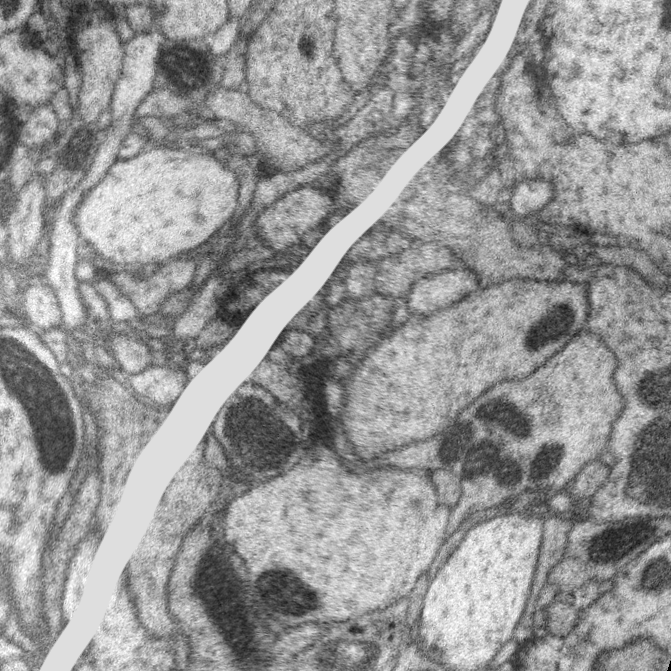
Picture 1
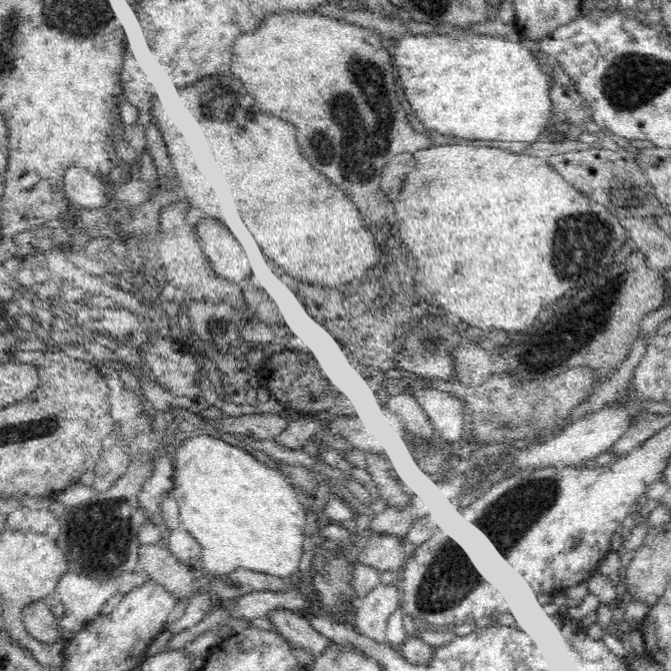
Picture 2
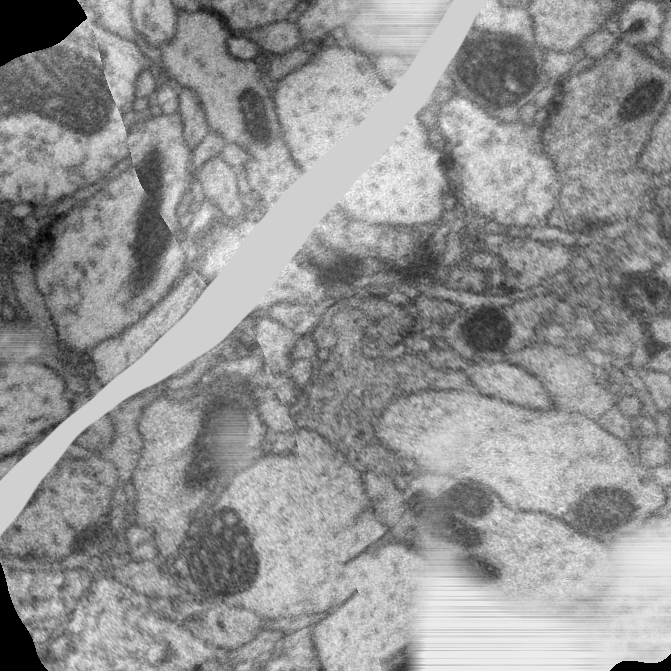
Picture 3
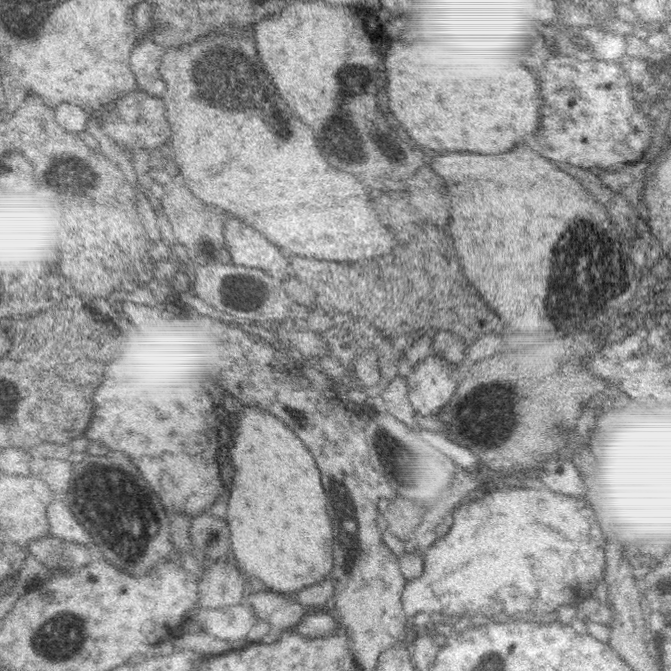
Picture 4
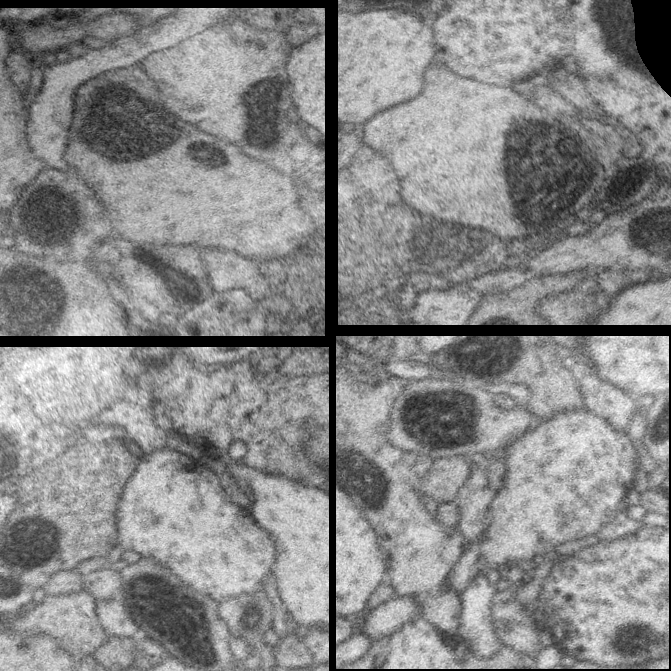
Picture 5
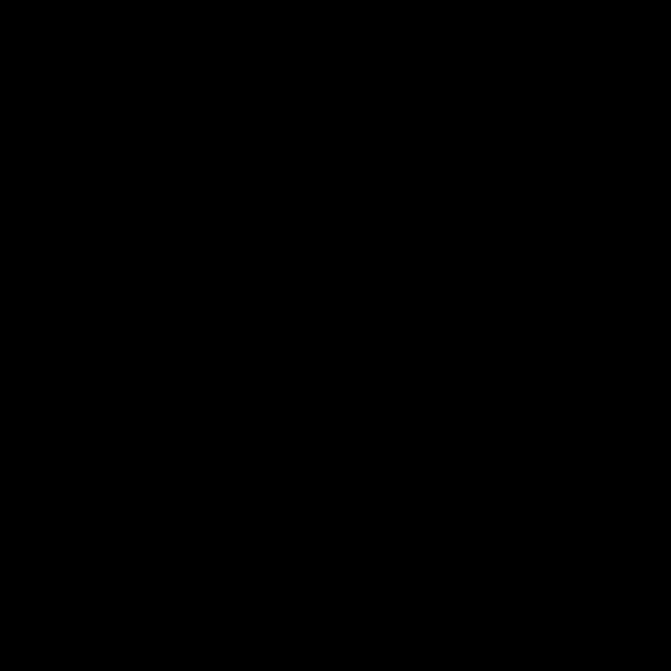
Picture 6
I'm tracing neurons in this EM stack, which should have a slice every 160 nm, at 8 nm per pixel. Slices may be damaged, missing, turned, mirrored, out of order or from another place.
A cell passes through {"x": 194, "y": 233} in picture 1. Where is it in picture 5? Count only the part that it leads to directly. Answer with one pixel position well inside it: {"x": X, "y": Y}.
{"x": 324, "y": 568}

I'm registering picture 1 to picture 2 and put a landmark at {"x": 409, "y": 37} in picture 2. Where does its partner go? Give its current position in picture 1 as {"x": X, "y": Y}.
{"x": 554, "y": 515}

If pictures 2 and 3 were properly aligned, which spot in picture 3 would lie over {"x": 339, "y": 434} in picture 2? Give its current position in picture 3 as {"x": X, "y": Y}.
{"x": 329, "y": 284}

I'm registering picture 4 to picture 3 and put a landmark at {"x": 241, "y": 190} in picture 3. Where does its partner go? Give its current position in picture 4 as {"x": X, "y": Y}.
{"x": 383, "y": 501}

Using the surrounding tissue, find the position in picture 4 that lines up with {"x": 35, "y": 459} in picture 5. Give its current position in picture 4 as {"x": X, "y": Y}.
{"x": 22, "y": 307}

